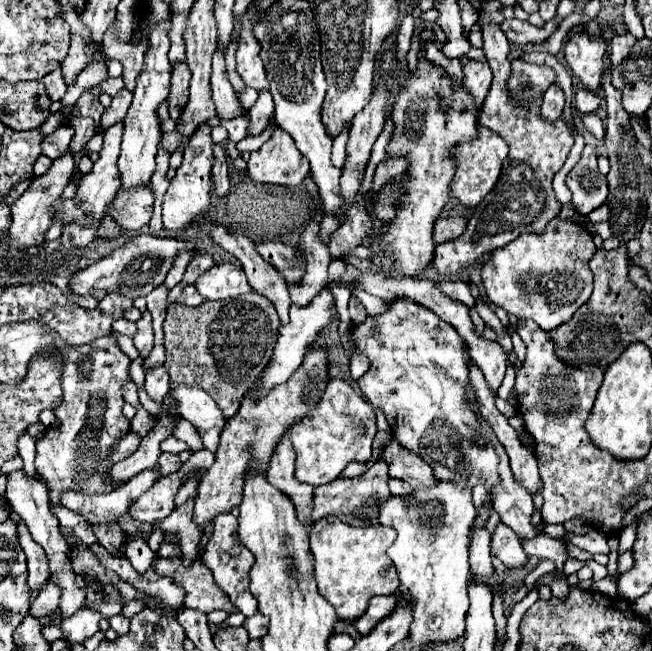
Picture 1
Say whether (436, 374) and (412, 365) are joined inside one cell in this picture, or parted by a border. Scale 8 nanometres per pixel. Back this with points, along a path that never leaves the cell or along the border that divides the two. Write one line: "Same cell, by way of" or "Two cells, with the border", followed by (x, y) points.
Same cell, by way of (422, 370)

